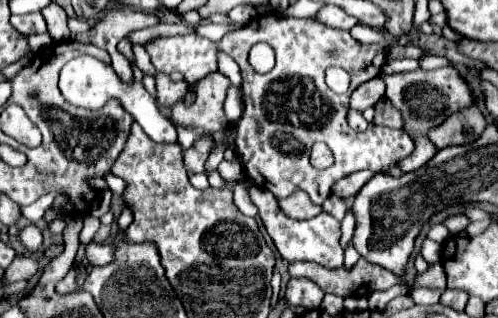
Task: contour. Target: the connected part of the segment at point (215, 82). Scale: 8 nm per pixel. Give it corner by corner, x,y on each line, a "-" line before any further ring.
213,72
213,74
205,76
199,82
199,86
195,88
193,106
187,108
181,102
177,102
171,108
173,122
199,126
205,132
225,128
227,118
223,114
223,100
227,94
227,86
229,86
229,78
223,76
221,72

